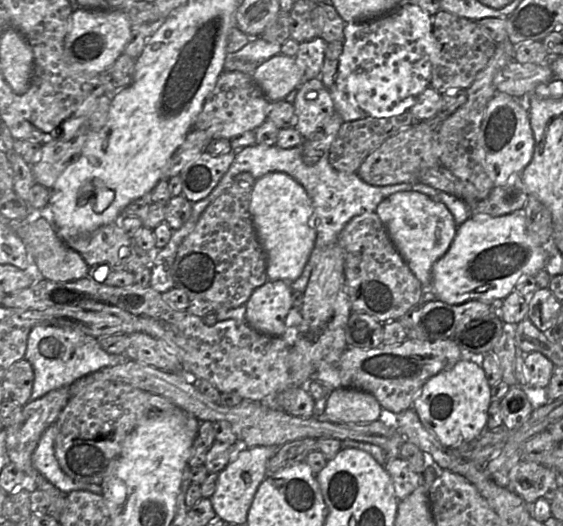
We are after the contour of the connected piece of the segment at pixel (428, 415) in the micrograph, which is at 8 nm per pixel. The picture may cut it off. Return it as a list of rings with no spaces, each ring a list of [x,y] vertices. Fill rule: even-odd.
[[[470,359],[459,360],[452,368],[428,379],[415,397],[412,408],[422,425],[445,446],[456,447],[479,437],[487,428],[491,387],[482,367]]]

